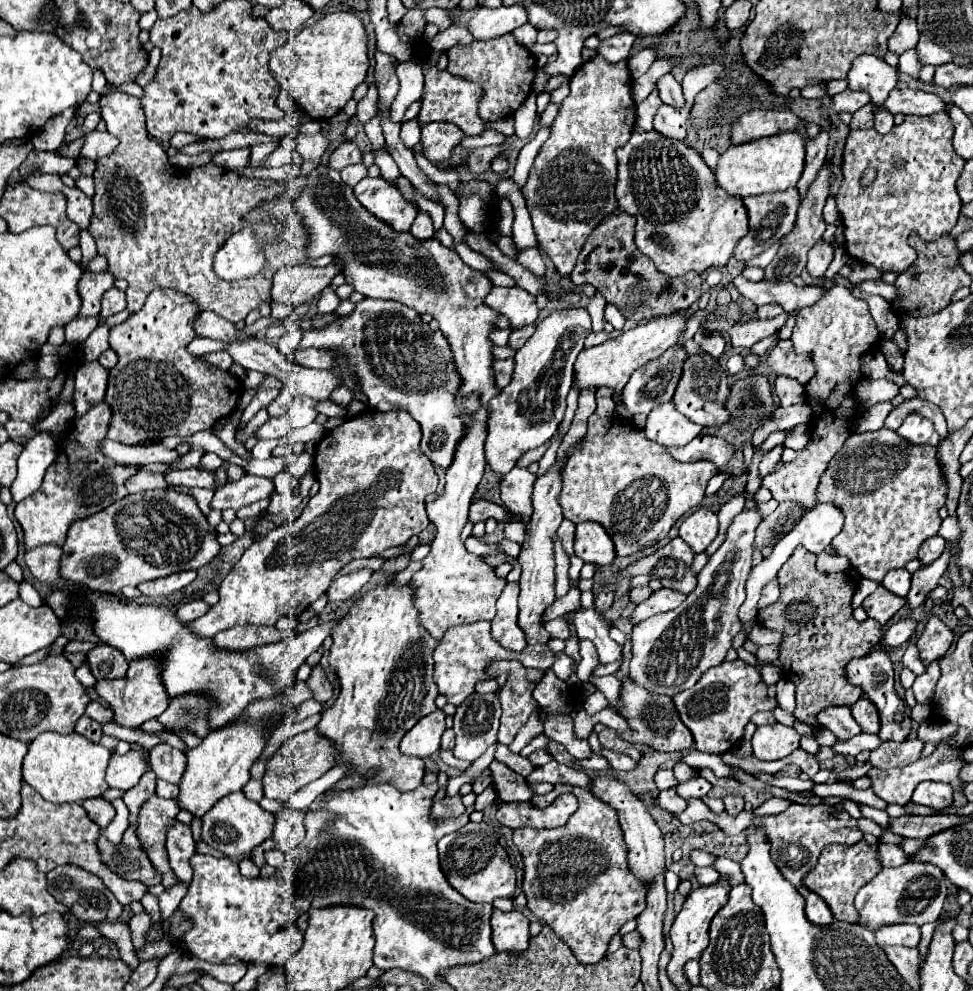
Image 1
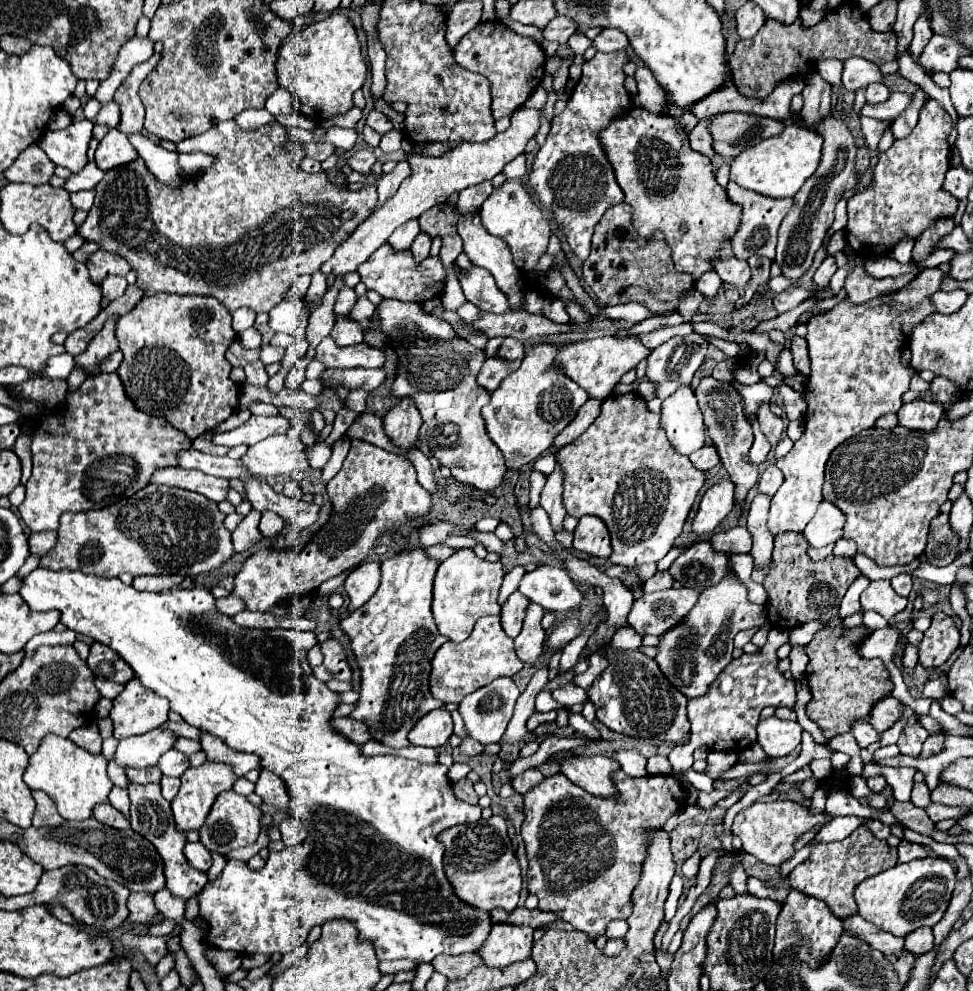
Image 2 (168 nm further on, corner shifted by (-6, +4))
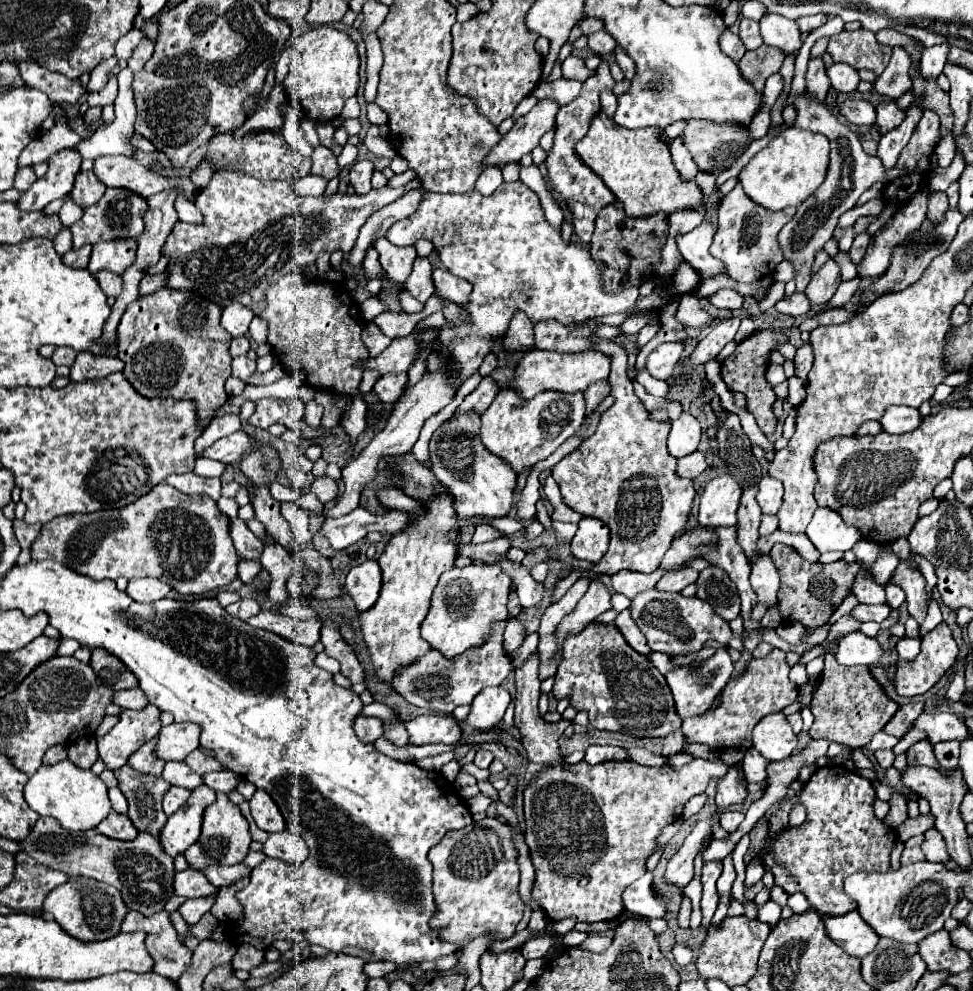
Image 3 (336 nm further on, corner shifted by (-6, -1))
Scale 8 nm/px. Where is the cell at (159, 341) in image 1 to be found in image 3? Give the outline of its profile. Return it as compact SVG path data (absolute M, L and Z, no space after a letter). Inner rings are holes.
M162 288L154 294L142 296L126 306L120 326L118 326L118 358L122 358L124 376L126 380L146 398L156 396L172 396L172 398L186 398L198 402L198 416L204 426L208 426L210 418L214 416L216 406L222 406L228 400L224 390L224 380L230 376L230 334L222 330L218 318L222 308L214 302L196 296L188 290L170 290Z

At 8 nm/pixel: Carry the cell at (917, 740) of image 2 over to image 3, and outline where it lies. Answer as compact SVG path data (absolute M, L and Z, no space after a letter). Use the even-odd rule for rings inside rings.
M922 740L922 742L914 744L914 746L910 746L906 756L908 756L908 764L912 764L912 766L930 766L930 768L940 770L942 774L948 774L948 776L952 774L952 770L946 770L946 768L938 766L938 762L936 762L936 758L932 754L932 744L928 740Z

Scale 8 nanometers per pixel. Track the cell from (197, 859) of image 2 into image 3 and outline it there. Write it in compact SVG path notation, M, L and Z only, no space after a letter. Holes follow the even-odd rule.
M236 864L236 866L210 866L204 872L206 872L206 878L214 882L216 888L222 888L238 882L244 876L250 876L252 870L246 864Z

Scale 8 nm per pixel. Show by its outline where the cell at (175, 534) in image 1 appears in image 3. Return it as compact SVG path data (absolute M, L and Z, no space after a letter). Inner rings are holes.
M162 482L162 484L154 486L148 494L140 496L136 502L132 502L132 504L128 504L128 506L124 506L124 508L116 508L116 510L100 510L100 512L92 512L92 514L70 514L70 516L58 516L58 518L46 522L46 524L42 526L38 538L34 540L34 544L32 544L30 550L32 550L32 558L34 558L34 560L46 560L46 558L50 558L50 560L54 560L54 562L58 562L58 564L68 566L70 570L74 570L74 572L78 572L78 574L86 574L86 576L90 576L92 580L104 580L104 578L116 580L116 578L120 578L120 576L124 576L124 578L130 580L130 578L152 576L152 578L158 578L158 580L166 582L168 586L172 586L176 592L180 592L180 594L184 594L184 596L186 596L186 594L200 596L200 594L204 594L204 592L210 592L210 590L216 590L216 588L228 586L228 584L232 584L232 582L238 578L238 562L240 562L240 558L238 558L238 554L236 554L236 550L234 550L234 546L232 546L232 538L230 538L228 526L230 526L230 518L224 516L224 514L218 510L216 502L214 502L210 496L206 496L206 494L194 494L194 496L188 496L188 494L182 494L182 492L178 492L176 488L168 486L166 482Z

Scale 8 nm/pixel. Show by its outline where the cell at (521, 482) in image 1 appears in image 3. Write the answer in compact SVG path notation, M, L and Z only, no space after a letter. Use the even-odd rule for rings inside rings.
M624 610L624 612L620 612L620 618L616 618L614 620L614 624L618 626L618 630L622 632L622 636L626 638L626 642L634 648L634 650L638 650L642 656L650 656L652 654L652 650L648 648L648 644L646 644L646 638L644 638L644 634L636 628L636 624L632 622L632 618L630 618L630 612L628 610Z

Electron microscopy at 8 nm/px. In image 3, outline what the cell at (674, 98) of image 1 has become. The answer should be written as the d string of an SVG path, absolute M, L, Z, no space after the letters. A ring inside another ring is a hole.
M678 138L670 144L670 152L672 152L672 162L674 162L680 178L686 180L686 182L694 180L698 168L694 166L694 160L690 158L690 152L686 150L686 146L682 146L682 142L678 142Z

